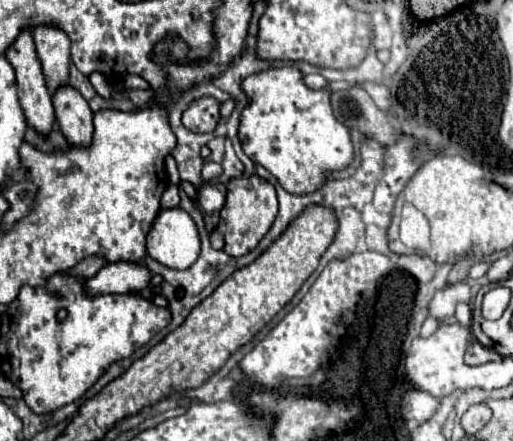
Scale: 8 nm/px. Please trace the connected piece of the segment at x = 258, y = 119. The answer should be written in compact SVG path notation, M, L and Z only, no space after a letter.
M294 65L248 75L242 81L242 91L250 99L238 125L242 149L254 163L266 167L286 191L310 193L322 185L326 171L344 169L352 161L350 129L334 119L330 91L308 89L304 75Z

